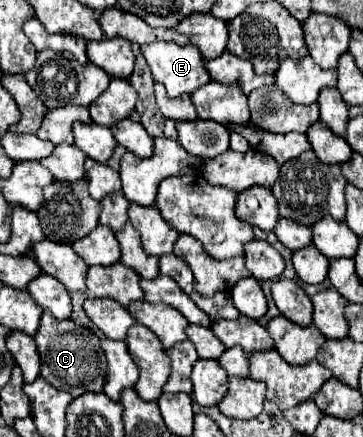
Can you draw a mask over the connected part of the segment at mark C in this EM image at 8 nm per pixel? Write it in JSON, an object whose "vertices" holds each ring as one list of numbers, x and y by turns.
{"vertices":[[44,310,34,340,42,358,40,376,46,382,50,382,54,388,70,392,74,398,82,396,84,392,102,392,106,380,106,358,100,346,100,338,92,330,74,324,72,320,60,322]]}

